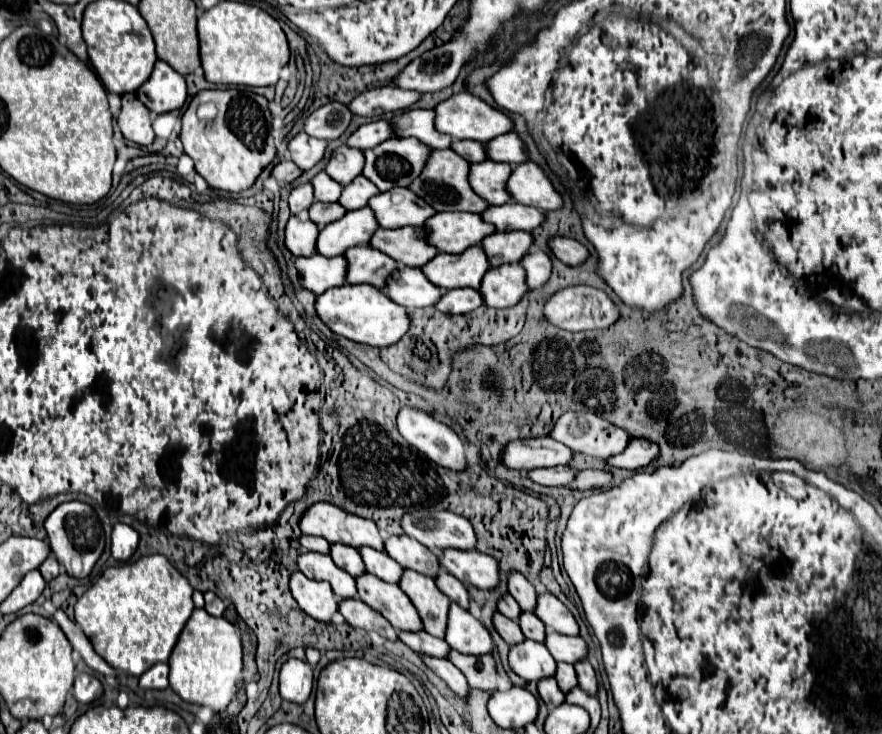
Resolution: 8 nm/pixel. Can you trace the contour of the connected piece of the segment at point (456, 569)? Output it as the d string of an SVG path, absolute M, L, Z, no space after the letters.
M446 549L440 565L446 567L462 583L472 583L482 591L490 591L500 585L498 561L482 551Z

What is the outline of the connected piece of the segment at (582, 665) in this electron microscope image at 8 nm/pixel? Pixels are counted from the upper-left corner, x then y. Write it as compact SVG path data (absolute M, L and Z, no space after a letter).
M580 661L574 665L576 667L576 673L578 673L578 683L580 683L580 689L588 695L594 695L598 693L598 681L596 681L596 673L592 669L592 665L588 661Z

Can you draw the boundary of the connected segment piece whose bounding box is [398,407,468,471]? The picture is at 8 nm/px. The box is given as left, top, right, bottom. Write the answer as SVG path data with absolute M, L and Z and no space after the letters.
M402 407L398 413L398 431L412 447L440 467L450 471L464 471L468 467L462 439L432 415L412 407Z

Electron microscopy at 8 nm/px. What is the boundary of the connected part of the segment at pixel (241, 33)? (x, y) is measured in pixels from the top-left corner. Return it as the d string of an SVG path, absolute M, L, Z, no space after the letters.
M222 1L204 11L198 19L198 37L204 75L216 85L276 85L280 69L290 59L288 41L280 23L266 11L246 3Z

